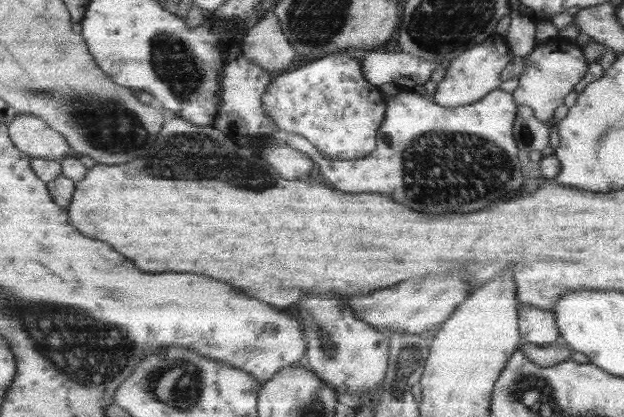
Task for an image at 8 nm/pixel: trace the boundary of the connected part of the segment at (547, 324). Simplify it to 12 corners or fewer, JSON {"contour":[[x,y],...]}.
{"contour":[[518,303],[523,341],[544,347],[560,338],[551,312]]}

